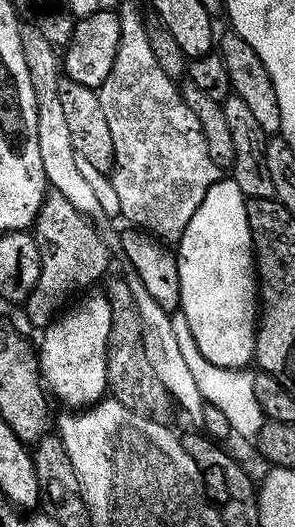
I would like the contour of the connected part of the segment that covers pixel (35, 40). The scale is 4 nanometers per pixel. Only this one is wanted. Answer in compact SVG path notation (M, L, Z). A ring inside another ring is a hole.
M25 25L21 29L21 40L27 57L27 69L31 73L31 81L37 94L37 116L39 117L39 151L43 153L43 167L48 186L56 194L67 197L79 213L90 217L102 214L99 197L84 179L77 168L77 152L73 150L73 138L67 129L67 117L63 113L63 101L59 101L59 85L63 78L63 67L59 62L58 52L39 33L35 25Z

